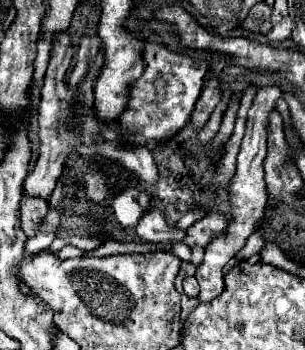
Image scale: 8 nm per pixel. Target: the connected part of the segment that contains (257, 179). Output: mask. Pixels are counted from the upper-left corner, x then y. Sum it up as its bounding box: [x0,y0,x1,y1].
[197,84,281,303]

